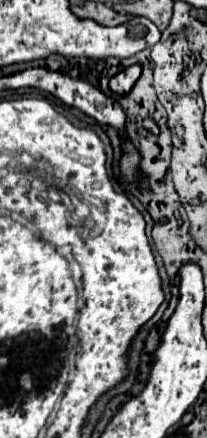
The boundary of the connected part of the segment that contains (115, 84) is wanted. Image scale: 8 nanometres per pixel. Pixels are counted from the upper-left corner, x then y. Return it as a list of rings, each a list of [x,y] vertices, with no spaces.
[[[132,65],[132,67],[126,67],[124,71],[120,71],[118,75],[114,75],[114,79],[110,79],[110,89],[118,95],[122,93],[128,93],[132,89],[132,85],[136,83],[136,79],[140,77],[142,73],[142,67],[140,65]]]

